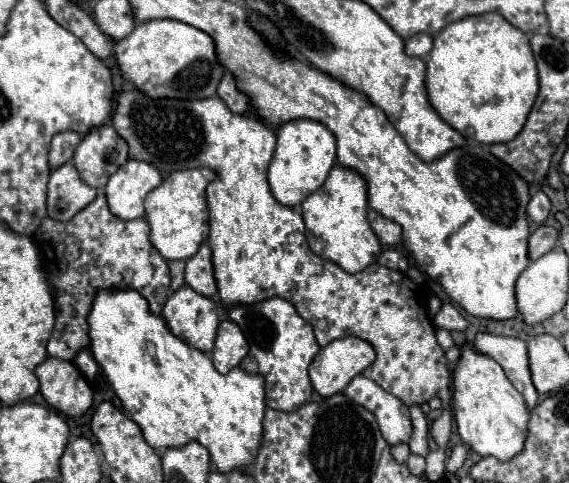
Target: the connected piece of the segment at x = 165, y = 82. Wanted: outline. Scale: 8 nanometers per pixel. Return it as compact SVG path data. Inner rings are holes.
M149 20L115 44L115 56L123 78L151 98L197 100L215 96L225 68L221 66L213 38L179 20Z

